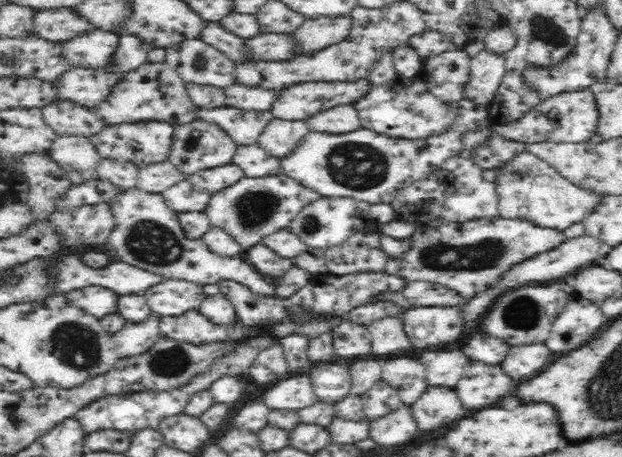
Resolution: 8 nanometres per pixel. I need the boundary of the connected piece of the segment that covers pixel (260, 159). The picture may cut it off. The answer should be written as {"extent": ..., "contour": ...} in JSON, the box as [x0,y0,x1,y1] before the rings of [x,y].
{"extent":[231,143,283,177],"contour":[[[259,143],[237,147],[231,163],[241,166],[247,177],[273,177],[283,174],[281,158],[269,153]]]}

